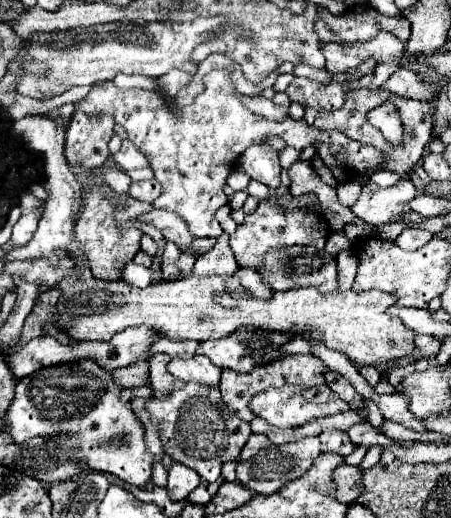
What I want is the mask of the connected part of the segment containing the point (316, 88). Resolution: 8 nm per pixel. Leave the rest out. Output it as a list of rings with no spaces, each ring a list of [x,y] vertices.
[[[364,61],[362,65],[358,65],[358,69],[354,69],[354,73],[336,73],[332,75],[330,83],[318,83],[306,77],[294,77],[294,81],[288,85],[286,93],[292,101],[302,103],[304,107],[316,107],[316,109],[340,109],[346,101],[346,89],[344,83],[350,81],[358,81],[364,75],[374,73],[376,65],[374,61]]]

